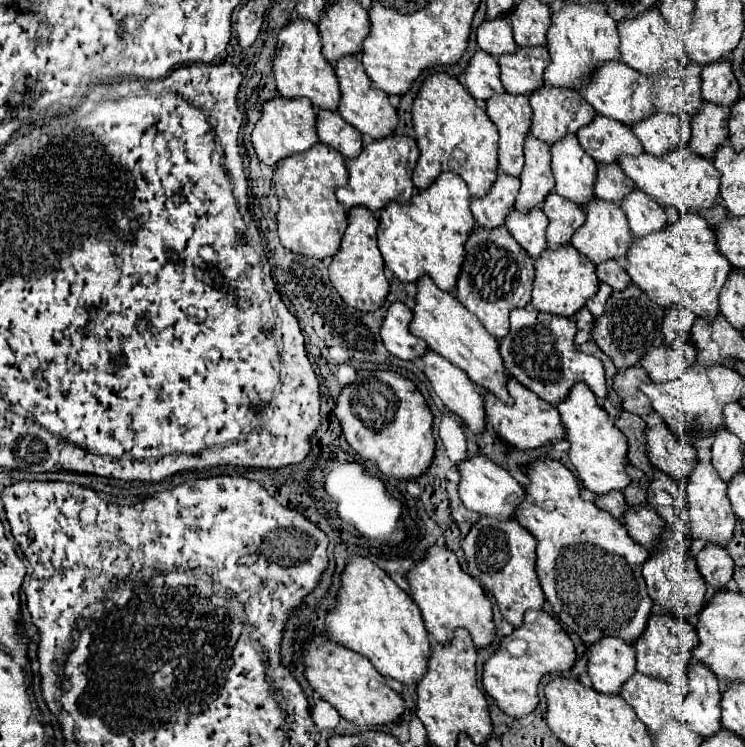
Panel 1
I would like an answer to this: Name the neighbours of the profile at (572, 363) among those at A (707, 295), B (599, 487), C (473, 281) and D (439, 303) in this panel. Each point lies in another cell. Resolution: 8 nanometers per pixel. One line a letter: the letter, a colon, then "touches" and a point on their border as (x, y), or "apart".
A: apart
B: touches (588, 388)
C: touches (509, 320)
D: touches (501, 357)

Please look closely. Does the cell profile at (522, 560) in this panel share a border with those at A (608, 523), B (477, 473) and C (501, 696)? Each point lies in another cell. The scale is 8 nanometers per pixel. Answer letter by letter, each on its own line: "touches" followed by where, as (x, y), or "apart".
A: touches (535, 554)
B: touches (495, 517)
C: touches (524, 615)

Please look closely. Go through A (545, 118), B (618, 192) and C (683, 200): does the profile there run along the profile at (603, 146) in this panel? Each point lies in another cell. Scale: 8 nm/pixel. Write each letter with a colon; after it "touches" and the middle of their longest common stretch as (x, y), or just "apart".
A: touches (587, 124)
B: touches (607, 162)
C: touches (629, 154)

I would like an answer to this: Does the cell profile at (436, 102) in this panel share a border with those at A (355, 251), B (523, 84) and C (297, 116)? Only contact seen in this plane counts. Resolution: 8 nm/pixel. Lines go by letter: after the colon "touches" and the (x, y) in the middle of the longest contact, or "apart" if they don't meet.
A: apart
B: apart
C: apart

